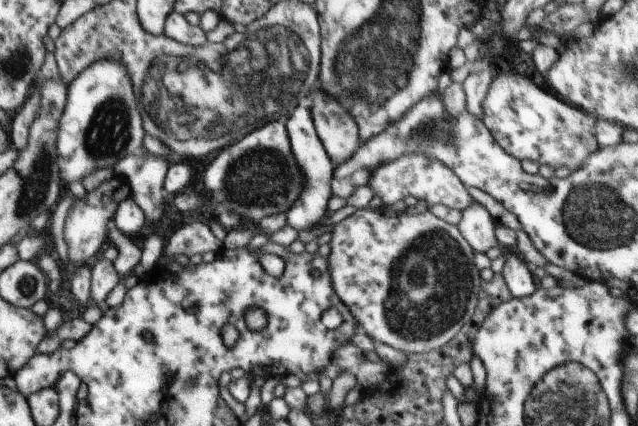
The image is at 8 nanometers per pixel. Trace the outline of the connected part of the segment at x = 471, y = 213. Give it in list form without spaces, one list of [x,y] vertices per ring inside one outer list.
[[[475,201],[462,212],[461,222],[457,226],[474,253],[485,254],[490,247],[500,246],[495,232],[497,225],[488,210]]]

